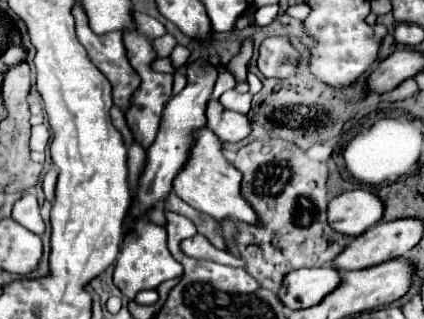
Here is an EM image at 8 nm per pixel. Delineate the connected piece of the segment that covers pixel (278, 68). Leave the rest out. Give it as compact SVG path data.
M269 37L259 47L257 67L265 77L291 77L297 69L297 51L285 37Z

